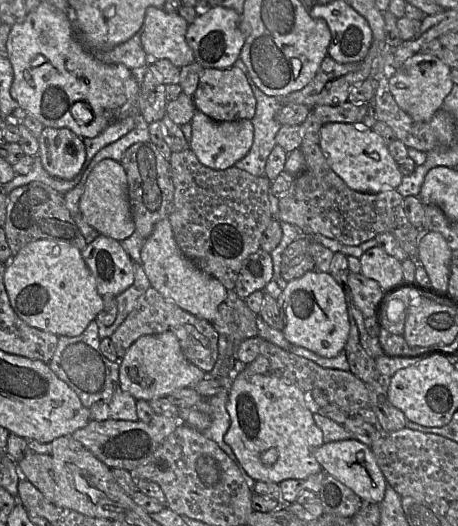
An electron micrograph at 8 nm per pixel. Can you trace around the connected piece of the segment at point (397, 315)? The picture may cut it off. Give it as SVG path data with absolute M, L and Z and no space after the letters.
M404 288L391 294L382 313L383 328L395 335L402 335L411 301L424 296L423 293Z

